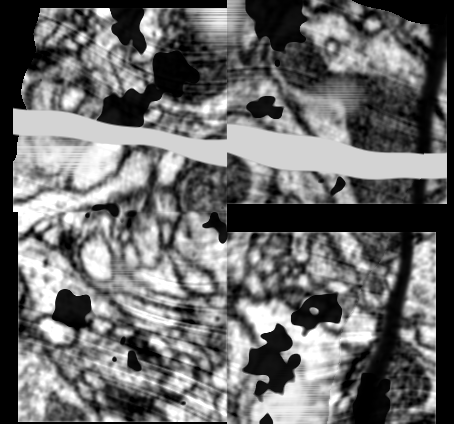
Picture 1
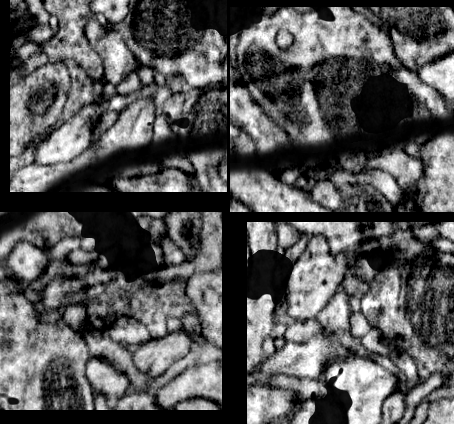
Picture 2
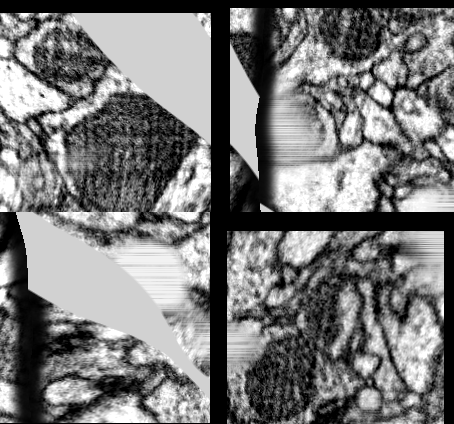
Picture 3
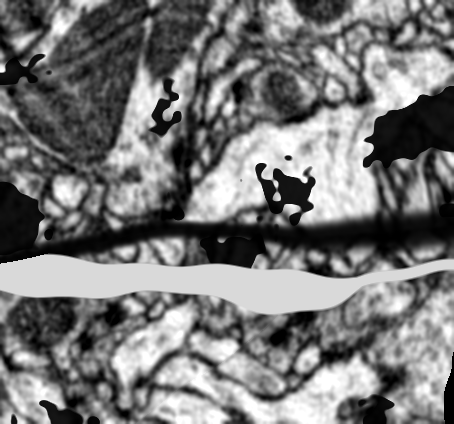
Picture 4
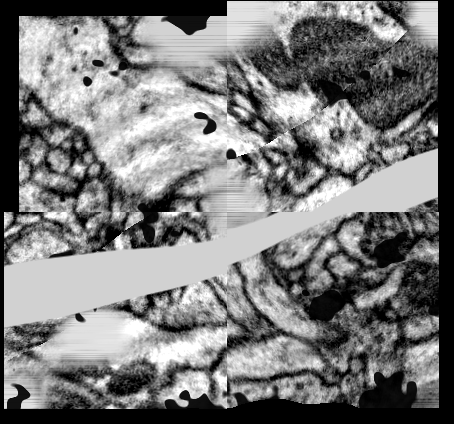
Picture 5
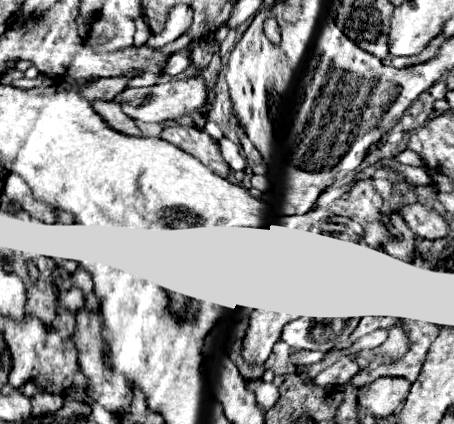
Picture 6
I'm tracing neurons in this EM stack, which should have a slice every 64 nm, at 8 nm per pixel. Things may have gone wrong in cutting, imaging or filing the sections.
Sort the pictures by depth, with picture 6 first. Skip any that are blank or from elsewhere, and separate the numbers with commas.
6, 5, 4, 3, 2, 1

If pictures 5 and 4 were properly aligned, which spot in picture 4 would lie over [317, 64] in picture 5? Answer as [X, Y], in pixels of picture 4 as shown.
[114, 57]

